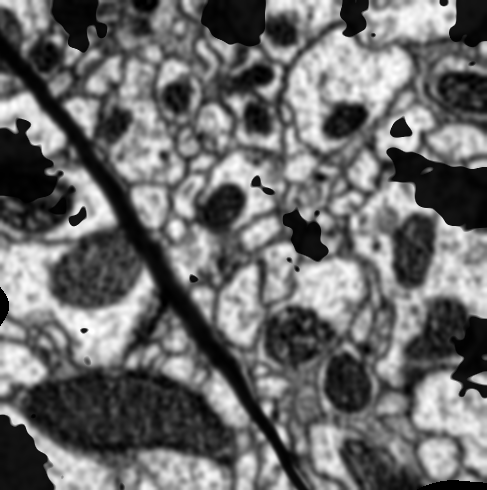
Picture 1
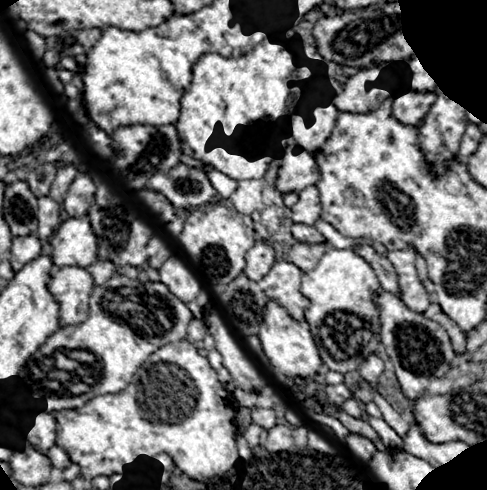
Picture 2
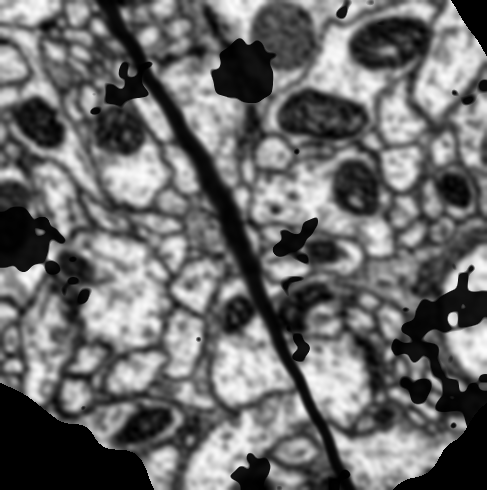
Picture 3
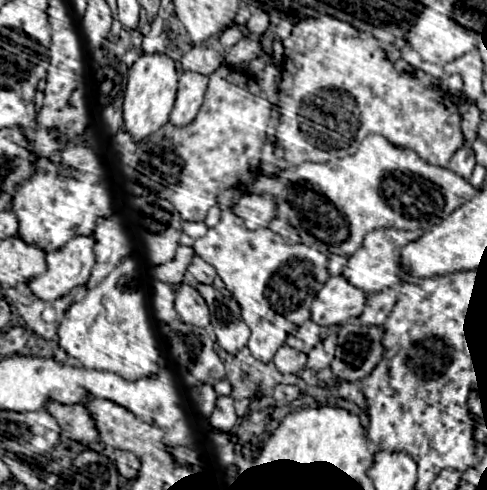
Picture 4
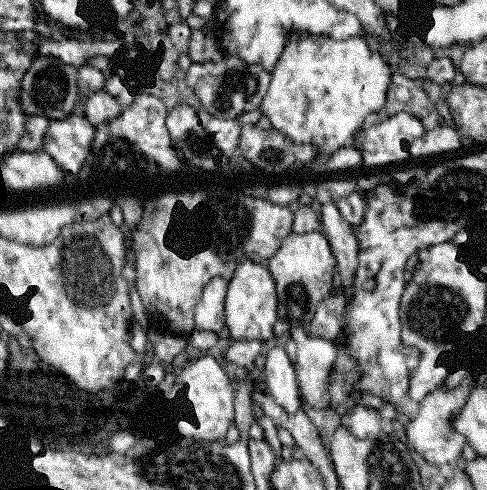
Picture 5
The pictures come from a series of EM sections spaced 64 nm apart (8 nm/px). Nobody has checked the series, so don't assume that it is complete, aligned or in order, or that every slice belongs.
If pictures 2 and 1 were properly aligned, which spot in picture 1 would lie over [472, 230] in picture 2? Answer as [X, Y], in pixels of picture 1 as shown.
[461, 316]

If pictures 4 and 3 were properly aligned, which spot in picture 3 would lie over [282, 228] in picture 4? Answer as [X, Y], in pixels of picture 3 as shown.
[309, 147]

